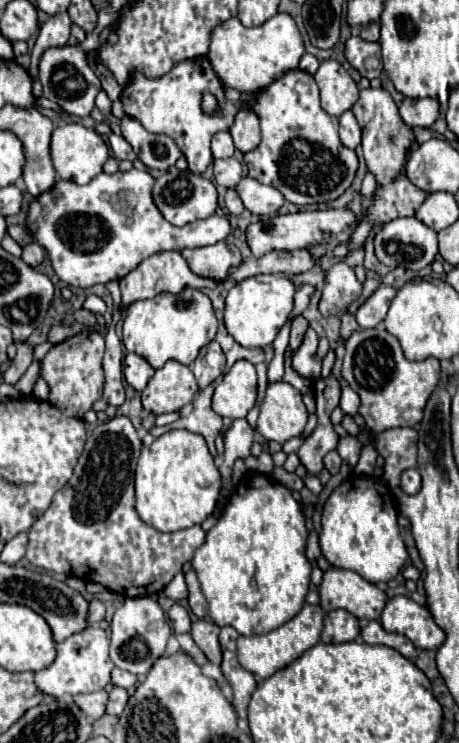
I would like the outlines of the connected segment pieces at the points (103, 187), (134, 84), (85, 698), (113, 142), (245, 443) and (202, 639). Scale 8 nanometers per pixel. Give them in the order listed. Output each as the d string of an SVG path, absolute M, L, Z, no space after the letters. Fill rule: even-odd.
M148 171L100 173L88 185L56 181L50 191L40 193L28 205L26 227L46 249L52 269L70 287L92 287L126 277L146 257L160 251L182 251L214 245L232 231L224 215L210 215L196 223L176 227L168 223L152 199L154 177Z
M196 57L196 59L188 59L188 61L180 61L178 65L172 67L172 71L168 71L166 75L158 77L158 79L148 79L144 77L142 73L134 73L128 81L128 85L122 89L122 95L120 95L120 101L124 105L124 111L126 115L138 119L146 131L150 133L164 133L168 137L172 137L178 145L178 149L184 153L186 161L188 161L188 169L192 173L204 173L208 169L208 165L214 161L212 159L212 151L210 151L210 139L214 133L218 131L228 131L232 127L232 119L236 115L236 105L230 103L226 97L224 97L224 89L222 89L222 83L218 79L218 75L214 73L208 57ZM204 93L212 93L218 101L218 113L204 113L202 111L202 95Z
M104 689L94 691L94 693L82 693L74 697L74 703L90 717L90 719L100 719L104 715L104 707L108 701L108 693Z
M110 135L110 147L114 151L114 157L120 161L120 159L130 159L134 161L136 159L136 153L132 151L132 147L128 145L128 141L124 137L118 137L118 135Z
M236 419L232 423L232 427L226 431L224 435L224 463L220 465L220 475L224 481L230 481L232 475L232 465L238 457L248 457L250 455L250 447L254 443L254 431L248 425L246 419Z
M194 621L192 623L192 637L196 641L196 645L204 651L204 655L208 657L208 661L212 665L218 665L222 663L222 647L218 643L218 633L220 633L220 627L216 623L210 623L210 621Z

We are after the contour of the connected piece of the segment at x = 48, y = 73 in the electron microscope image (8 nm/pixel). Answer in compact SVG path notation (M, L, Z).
M82 45L48 47L38 63L38 79L42 83L42 93L46 99L58 103L66 113L76 117L86 117L94 109L94 99L100 91L100 79L90 69L86 61L86 51Z

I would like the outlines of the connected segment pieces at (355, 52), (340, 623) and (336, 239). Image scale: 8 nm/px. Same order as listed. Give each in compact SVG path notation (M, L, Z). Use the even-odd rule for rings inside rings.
M352 35L346 43L346 59L354 69L360 71L362 77L374 79L382 73L382 57L380 57L380 43L364 41L358 35Z
M344 609L330 611L324 619L322 643L344 643L360 637L360 621Z
M328 209L328 211L300 211L294 215L278 215L274 219L264 219L258 223L250 223L246 227L246 243L254 257L262 257L274 249L308 249L316 255L322 247L324 253L332 251L338 243L350 239L352 231L356 229L358 219L348 209Z

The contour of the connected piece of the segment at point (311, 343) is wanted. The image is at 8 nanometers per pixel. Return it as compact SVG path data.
M310 327L304 335L302 345L294 351L294 357L292 357L292 369L300 377L306 377L306 379L318 379L320 377L322 361L316 357L316 347L318 347L318 335Z

